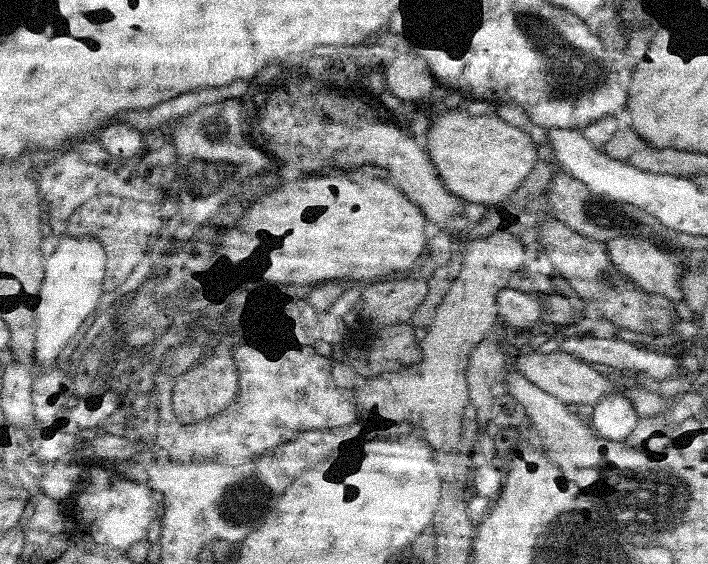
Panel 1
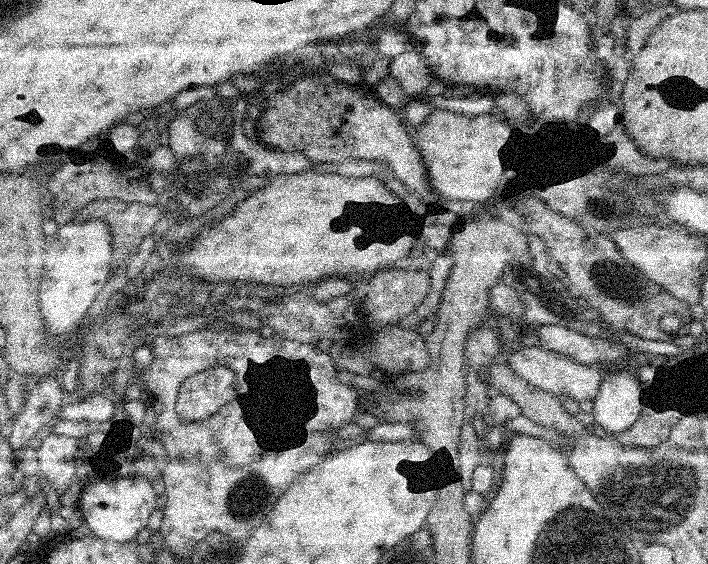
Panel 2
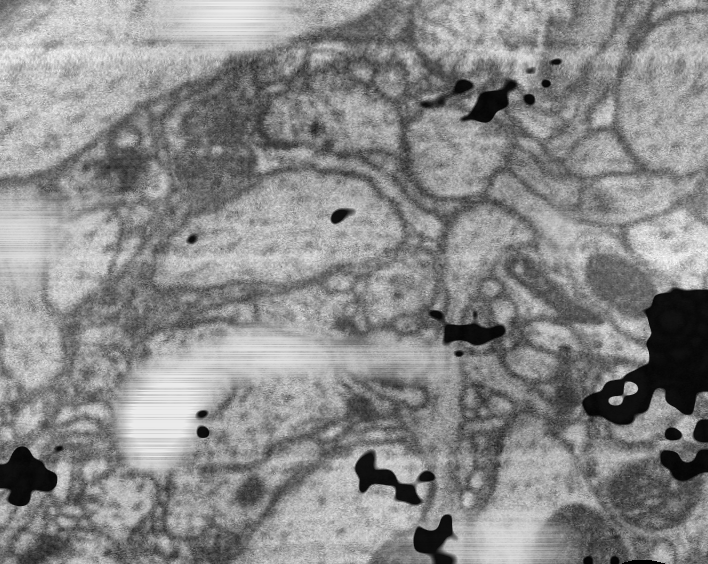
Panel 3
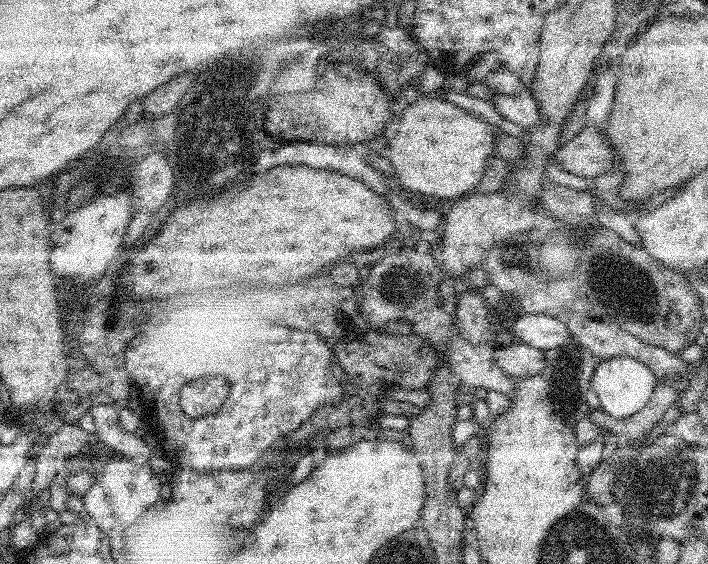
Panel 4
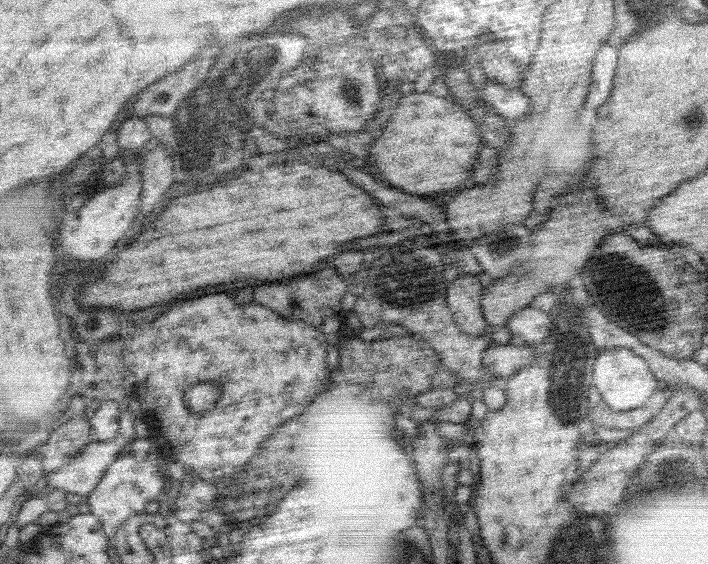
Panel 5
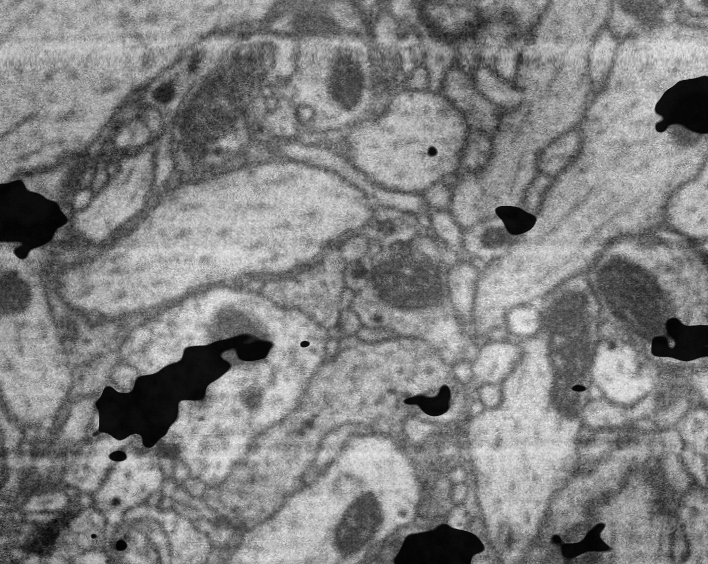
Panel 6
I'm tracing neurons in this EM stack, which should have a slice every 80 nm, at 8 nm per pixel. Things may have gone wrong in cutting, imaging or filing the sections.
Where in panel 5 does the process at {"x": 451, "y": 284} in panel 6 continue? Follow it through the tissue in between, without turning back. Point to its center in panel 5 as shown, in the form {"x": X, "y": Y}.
{"x": 464, "y": 297}

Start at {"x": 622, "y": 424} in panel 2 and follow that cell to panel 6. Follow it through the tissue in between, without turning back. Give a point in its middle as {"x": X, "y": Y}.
{"x": 625, "y": 375}

